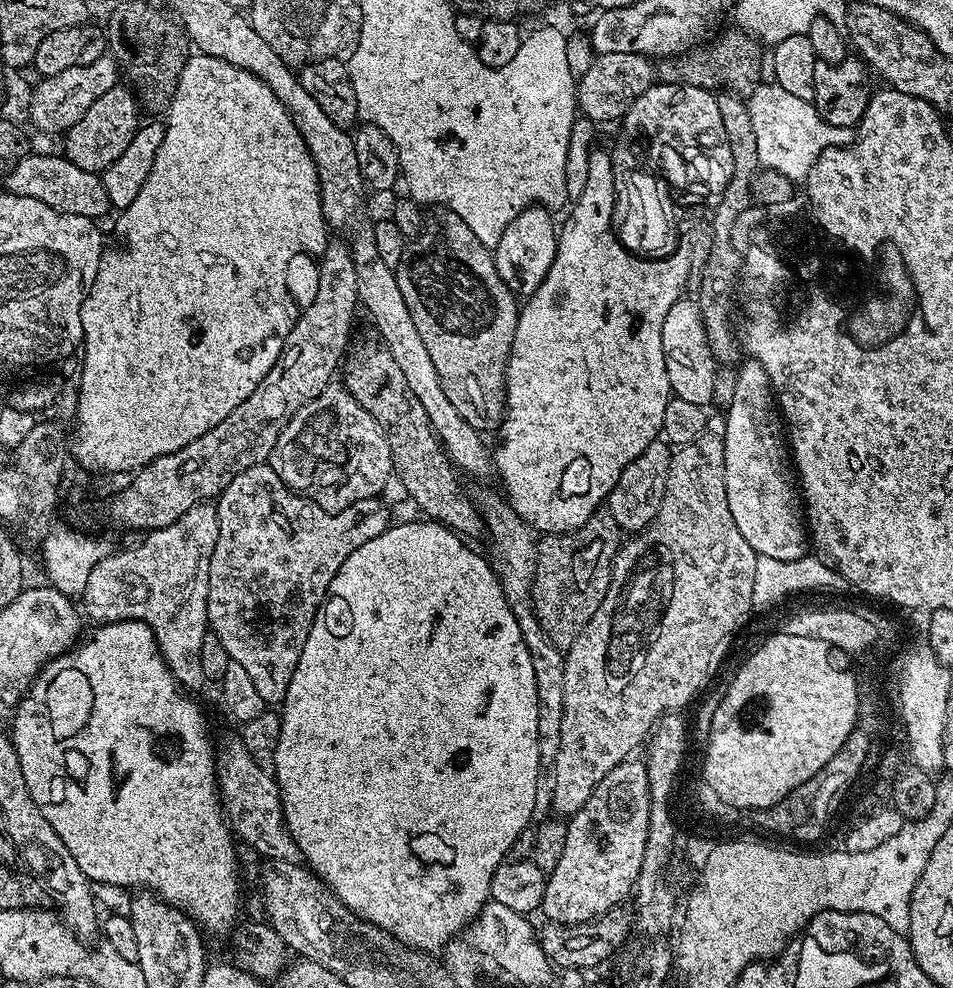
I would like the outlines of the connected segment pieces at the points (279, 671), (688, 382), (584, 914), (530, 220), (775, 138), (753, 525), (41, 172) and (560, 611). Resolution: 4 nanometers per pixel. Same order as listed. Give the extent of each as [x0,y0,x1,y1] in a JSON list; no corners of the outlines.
[[208,462,390,705],[662,298,717,400],[544,758,650,924],[494,206,558,298],[747,82,853,181],[722,358,806,560],[2,154,111,220],[532,510,622,638]]

